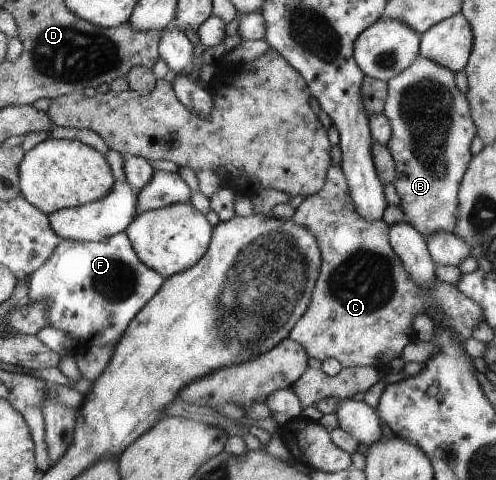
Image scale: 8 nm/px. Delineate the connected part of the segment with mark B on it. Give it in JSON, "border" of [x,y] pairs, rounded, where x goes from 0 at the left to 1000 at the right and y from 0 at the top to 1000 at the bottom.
{"border":[[[841,115],[819,144],[788,160],[780,173],[780,200],[770,225],[788,265],[786,290],[776,298],[796,340],[792,388],[806,417],[815,460],[857,494],[883,479],[911,483],[921,463],[921,398],[931,363],[952,335],[944,306],[960,283],[942,202],[935,202],[919,177],[915,154],[881,131]]]}

